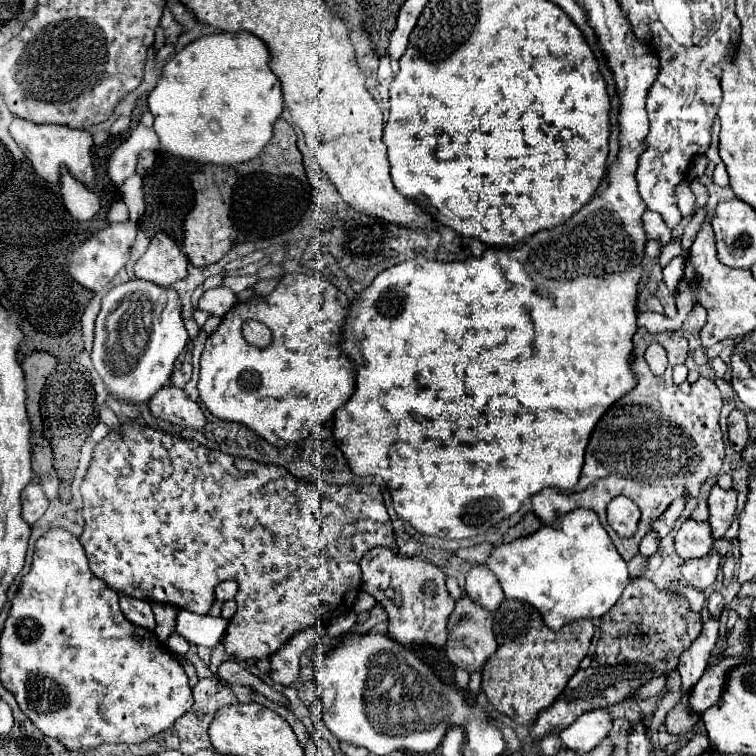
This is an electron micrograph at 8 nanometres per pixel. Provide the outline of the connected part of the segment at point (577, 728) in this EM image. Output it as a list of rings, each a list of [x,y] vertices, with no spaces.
[[[606,709],[588,711],[586,715],[580,715],[572,727],[558,733],[562,745],[578,755],[586,755],[592,751],[598,743],[602,743],[612,727],[612,719]]]

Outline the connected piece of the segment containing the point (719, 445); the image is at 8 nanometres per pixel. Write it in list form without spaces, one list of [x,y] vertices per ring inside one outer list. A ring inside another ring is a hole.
[[[644,327],[636,331],[634,357],[630,363],[630,369],[636,377],[636,387],[604,413],[604,417],[598,421],[590,435],[582,469],[582,483],[588,481],[588,485],[580,491],[550,487],[542,489],[532,497],[532,511],[540,517],[544,525],[554,523],[560,515],[566,515],[576,507],[594,509],[622,559],[630,561],[638,555],[638,545],[642,537],[650,531],[652,521],[656,521],[674,499],[682,497],[684,491],[690,497],[696,497],[702,483],[720,471],[724,459],[722,431],[718,425],[722,397],[720,391],[704,391],[702,397],[694,393],[682,395],[682,391],[672,383],[672,369],[676,363],[686,363],[686,359],[686,337],[670,331],[652,335]],[[652,341],[658,341],[668,351],[668,369],[664,375],[654,375],[644,361],[644,351]],[[616,495],[630,497],[642,511],[638,531],[632,541],[618,537],[614,529],[606,523],[606,505]]]

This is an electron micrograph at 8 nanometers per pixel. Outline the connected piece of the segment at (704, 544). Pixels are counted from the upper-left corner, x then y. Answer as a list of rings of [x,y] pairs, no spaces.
[[[688,517],[682,523],[682,527],[678,529],[674,543],[676,543],[678,555],[684,559],[706,555],[714,545],[710,523],[708,521],[694,521],[692,517]]]

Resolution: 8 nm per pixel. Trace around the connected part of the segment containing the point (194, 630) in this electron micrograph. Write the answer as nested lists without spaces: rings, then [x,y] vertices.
[[[188,609],[176,611],[176,633],[194,645],[214,647],[222,641],[228,621],[222,617],[198,615]]]

